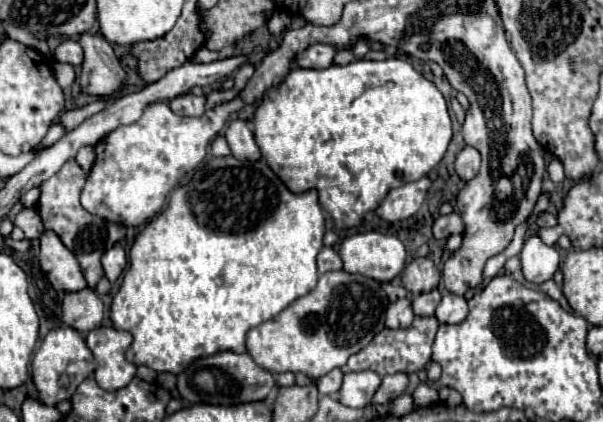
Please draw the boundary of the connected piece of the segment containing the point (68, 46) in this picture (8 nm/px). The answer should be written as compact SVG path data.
M66 39L62 41L56 49L54 49L54 59L58 63L70 63L72 67L78 67L82 63L82 47L74 41L74 39Z

